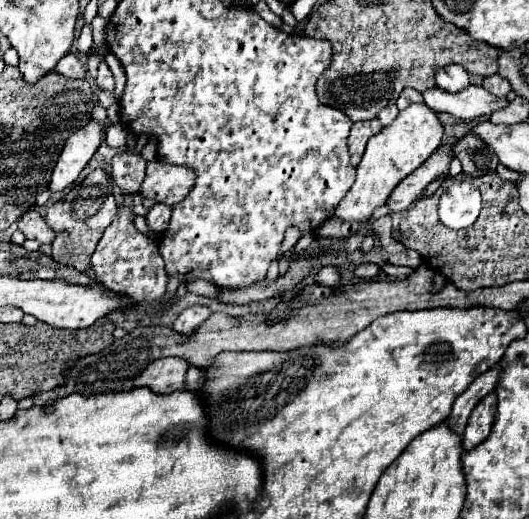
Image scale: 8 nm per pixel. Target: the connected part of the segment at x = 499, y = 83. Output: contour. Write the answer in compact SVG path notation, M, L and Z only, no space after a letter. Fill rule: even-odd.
M491 74L491 76L483 78L483 88L485 88L487 92L499 96L499 98L505 98L505 96L509 94L509 90L511 90L511 84L509 84L503 76Z

